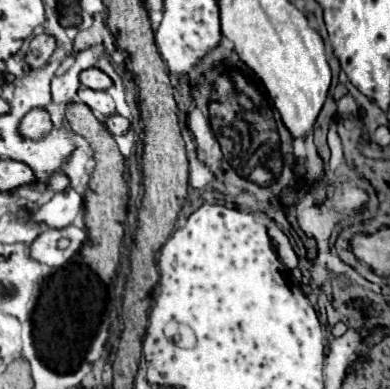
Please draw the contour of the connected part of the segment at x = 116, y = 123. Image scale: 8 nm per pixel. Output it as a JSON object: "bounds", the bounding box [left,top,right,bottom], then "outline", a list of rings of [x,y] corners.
{"bounds":[105,115,131,135],"outline":[[[121,115],[109,117],[109,121],[107,121],[105,125],[107,125],[107,129],[109,129],[111,135],[127,135],[129,129],[131,129],[129,119],[125,119],[125,117],[121,117]]]}

